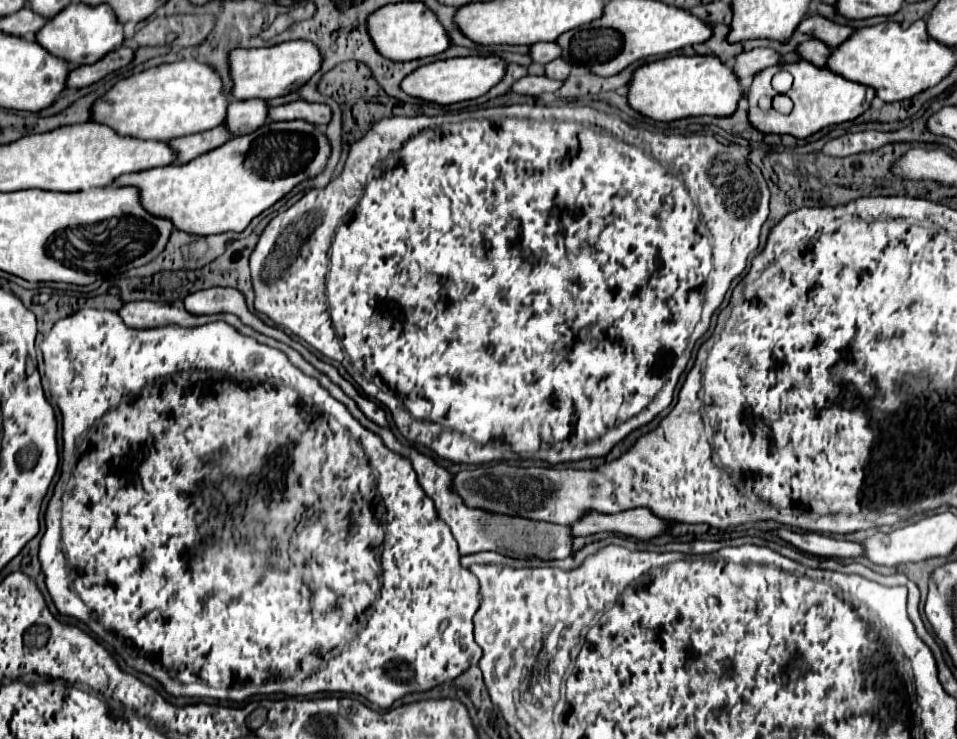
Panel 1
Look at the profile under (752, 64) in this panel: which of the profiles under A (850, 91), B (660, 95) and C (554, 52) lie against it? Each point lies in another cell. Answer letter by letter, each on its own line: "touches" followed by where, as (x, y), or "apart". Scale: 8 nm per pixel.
A: touches (761, 71)
B: touches (737, 78)
C: apart

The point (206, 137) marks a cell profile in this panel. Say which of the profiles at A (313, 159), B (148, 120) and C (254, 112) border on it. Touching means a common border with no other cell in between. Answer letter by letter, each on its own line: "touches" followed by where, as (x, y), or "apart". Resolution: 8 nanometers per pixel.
A: touches (206, 151)
B: touches (197, 132)
C: touches (229, 129)

